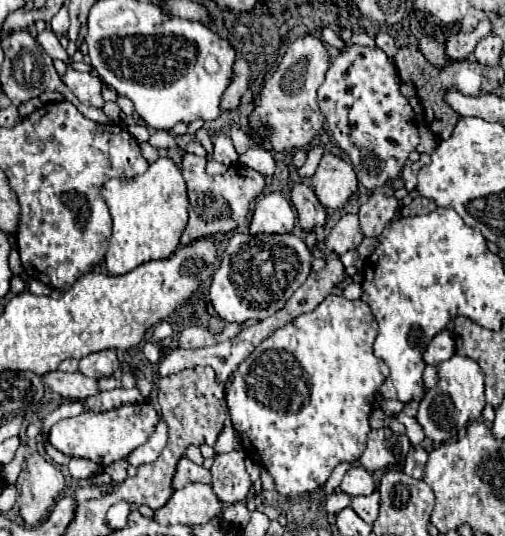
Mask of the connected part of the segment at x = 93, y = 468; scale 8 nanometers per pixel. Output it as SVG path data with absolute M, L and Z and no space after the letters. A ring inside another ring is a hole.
M73 457L67 467L69 467L69 473L71 473L71 477L75 481L87 481L93 475L99 473L99 465L97 463L93 463L89 459L79 459L79 457Z

